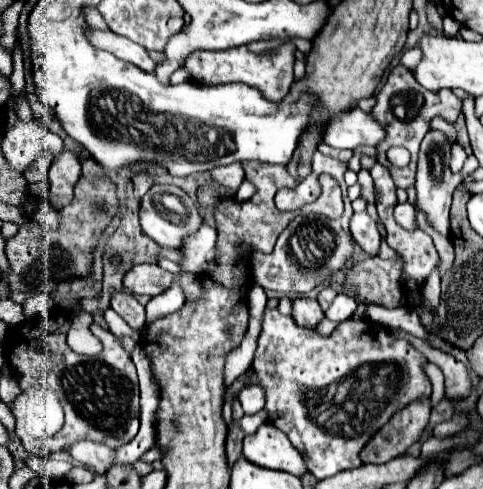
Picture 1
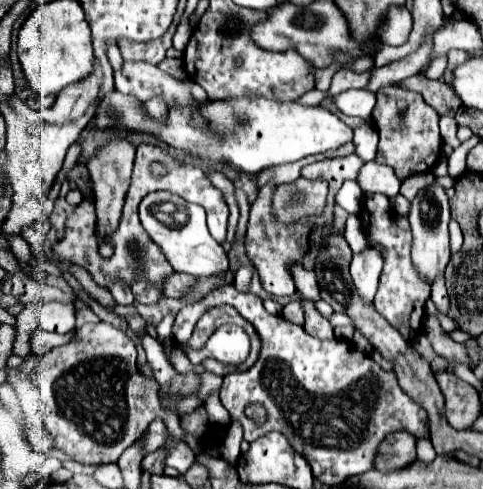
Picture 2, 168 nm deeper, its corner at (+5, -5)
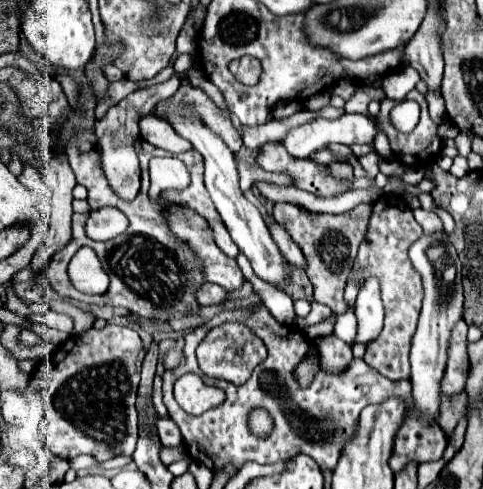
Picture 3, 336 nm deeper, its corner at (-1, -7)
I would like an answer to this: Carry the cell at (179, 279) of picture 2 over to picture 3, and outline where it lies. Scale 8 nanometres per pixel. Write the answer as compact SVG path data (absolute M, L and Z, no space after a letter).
M205 283L197 295L199 305L223 305L227 301L227 291L223 291L223 287L213 285L213 283Z

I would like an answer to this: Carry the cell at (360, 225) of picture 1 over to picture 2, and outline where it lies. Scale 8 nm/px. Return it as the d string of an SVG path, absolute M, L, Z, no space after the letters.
M365 247L361 253L355 253L353 255L353 261L351 261L351 277L355 281L357 293L365 301L369 301L369 303L375 297L381 269L383 269L383 255L377 249Z

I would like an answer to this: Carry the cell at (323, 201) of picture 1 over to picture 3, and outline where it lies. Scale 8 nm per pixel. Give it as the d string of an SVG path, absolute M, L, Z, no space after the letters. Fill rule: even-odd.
M225 323L221 327L215 327L209 331L209 335L203 339L203 343L197 347L197 361L205 375L213 379L223 379L235 385L241 385L251 377L251 371L267 357L265 343L255 337L247 327L241 323ZM239 351L243 351L239 355Z

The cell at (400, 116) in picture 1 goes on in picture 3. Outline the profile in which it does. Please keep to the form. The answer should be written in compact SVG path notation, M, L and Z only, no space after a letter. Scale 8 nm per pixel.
M413 89L407 93L405 99L413 99L421 105L421 119L419 125L411 133L399 133L391 121L389 121L389 111L397 101L383 99L381 101L381 111L377 115L379 127L389 139L389 145L393 149L393 155L407 167L429 167L437 155L441 153L441 139L437 137L437 125L431 121L427 113L427 101L425 97Z

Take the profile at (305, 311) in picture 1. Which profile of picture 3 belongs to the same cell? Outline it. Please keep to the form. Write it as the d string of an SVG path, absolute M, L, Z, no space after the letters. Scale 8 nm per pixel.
M335 335L319 337L317 347L319 347L319 353L321 353L321 367L329 373L341 373L353 361L351 345L337 339Z

